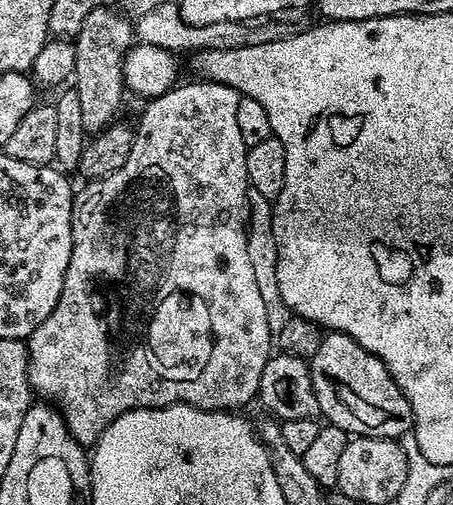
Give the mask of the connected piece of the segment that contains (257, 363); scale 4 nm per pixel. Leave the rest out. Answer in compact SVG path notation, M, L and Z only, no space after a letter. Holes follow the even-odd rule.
M197 82L198 84L182 84L179 83L177 86L170 88L164 94L153 97L149 101L150 104L142 112L142 117L138 120L138 128L134 132L134 142L130 146L130 153L128 154L128 162L124 162L124 166L120 166L120 174L122 174L123 179L132 180L128 182L128 190L132 190L132 214L128 214L126 210L122 210L122 220L128 220L126 226L114 226L114 250L108 248L108 240L101 239L99 235L90 236L90 242L86 240L86 244L78 242L79 250L73 254L70 259L70 265L66 271L66 277L64 278L64 286L62 287L62 293L64 298L59 298L54 307L54 312L48 314L48 318L44 318L44 322L40 322L36 333L36 341L38 344L30 344L28 348L28 355L30 361L28 362L28 378L30 379L31 389L35 393L38 392L43 401L53 402L56 405L57 411L61 412L62 419L66 422L66 430L70 433L78 444L83 446L93 446L97 444L100 437L104 434L104 430L112 423L116 418L120 418L126 412L131 412L132 410L140 410L141 408L164 408L167 404L190 404L193 408L202 408L206 412L228 412L231 410L238 410L241 404L246 404L251 399L252 401L258 395L258 387L260 386L260 374L264 374L264 366L270 361L272 355L272 324L270 328L270 316L266 313L266 300L262 297L262 288L258 285L258 272L254 269L254 260L250 257L250 252L246 249L246 203L249 202L252 189L250 183L248 182L248 166L246 165L246 150L247 146L244 142L244 138L240 138L240 129L238 123L236 123L236 106L238 105L240 99L240 93L236 91L232 86L227 84L211 84L209 82ZM89 267L89 274L92 278L102 278L104 280L104 286L108 286L110 290L110 302L97 302L94 299L95 289L94 280L92 280L92 289L86 286L86 279L84 275L84 268ZM113 308L130 308L130 312L111 312Z

